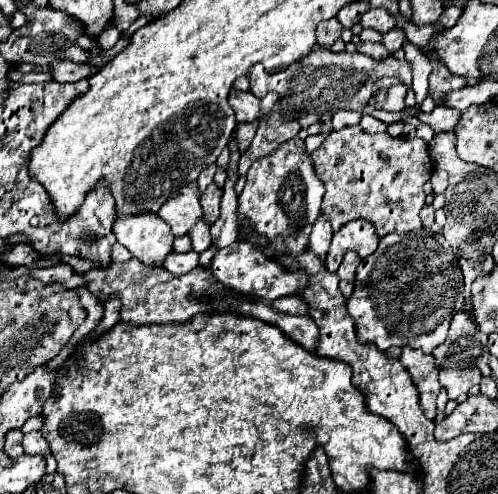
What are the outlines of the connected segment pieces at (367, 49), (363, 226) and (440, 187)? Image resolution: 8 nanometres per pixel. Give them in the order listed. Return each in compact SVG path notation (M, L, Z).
M359 41L357 43L357 49L359 51L363 51L363 53L367 53L367 55L371 55L373 59L383 59L383 57L387 57L389 55L389 51L383 47L383 43L367 43L367 41Z
M367 219L349 221L337 233L333 233L333 241L331 241L325 265L327 269L337 271L345 251L355 251L359 257L367 257L377 249L379 241L381 237L377 235L375 225L371 221Z
M433 171L431 185L433 185L433 195L443 193L445 187L447 187L447 173L445 171Z

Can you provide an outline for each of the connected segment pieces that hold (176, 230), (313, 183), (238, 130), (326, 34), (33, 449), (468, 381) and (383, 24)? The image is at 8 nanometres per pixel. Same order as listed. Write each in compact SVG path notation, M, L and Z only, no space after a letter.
M195 183L185 185L179 195L171 197L171 201L165 201L157 215L171 227L173 235L187 235L191 225L203 215Z
M299 137L279 145L273 153L253 161L251 169L247 171L247 181L243 193L239 195L237 205L237 225L239 231L249 227L255 235L267 237L267 245L255 245L265 257L289 257L297 259L307 249L309 233L313 223L321 215L321 197L325 193L323 183L315 177L309 153Z
M255 121L255 123L251 123L251 125L243 123L243 125L237 125L237 127L235 127L235 131L233 131L231 139L235 141L235 145L237 145L237 149L239 149L241 153L243 153L243 149L247 149L247 147L249 147L251 137L255 137L255 129L257 129L257 121Z
M331 19L331 21L323 21L317 25L317 45L319 47L331 47L335 39L339 39L339 33L341 33L341 25L337 19Z
M39 431L27 433L27 435L23 437L23 449L25 449L25 453L29 453L29 455L41 455L41 457L47 457L47 455L51 453L49 443L41 437Z
M449 369L441 371L441 387L447 389L449 399L457 399L463 393L469 393L473 385L479 385L481 381L481 371L479 369Z
M369 9L363 19L361 19L363 27L371 27L379 33L387 33L395 27L395 19L385 11L385 9Z

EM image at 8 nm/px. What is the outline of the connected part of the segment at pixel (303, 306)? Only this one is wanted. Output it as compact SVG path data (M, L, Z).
M279 297L275 301L269 301L267 305L287 315L309 315L309 305L301 297Z

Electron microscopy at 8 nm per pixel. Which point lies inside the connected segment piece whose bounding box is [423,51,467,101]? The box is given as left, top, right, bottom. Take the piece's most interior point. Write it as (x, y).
(441, 81)

